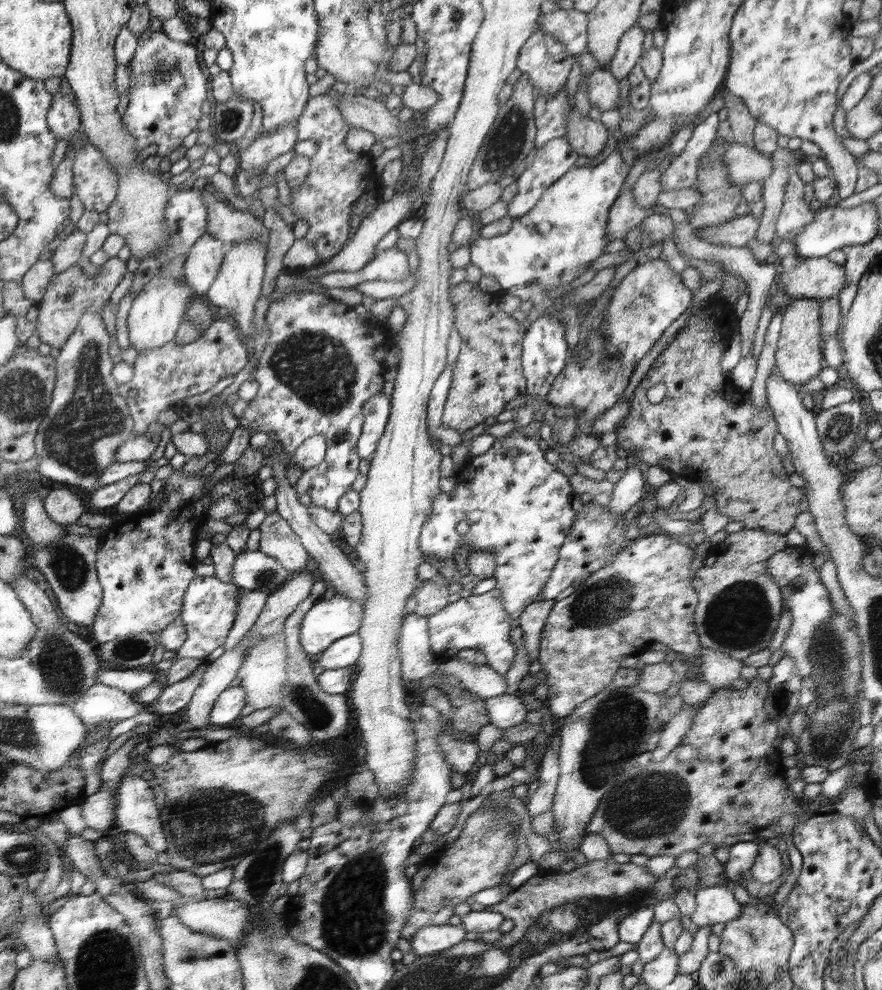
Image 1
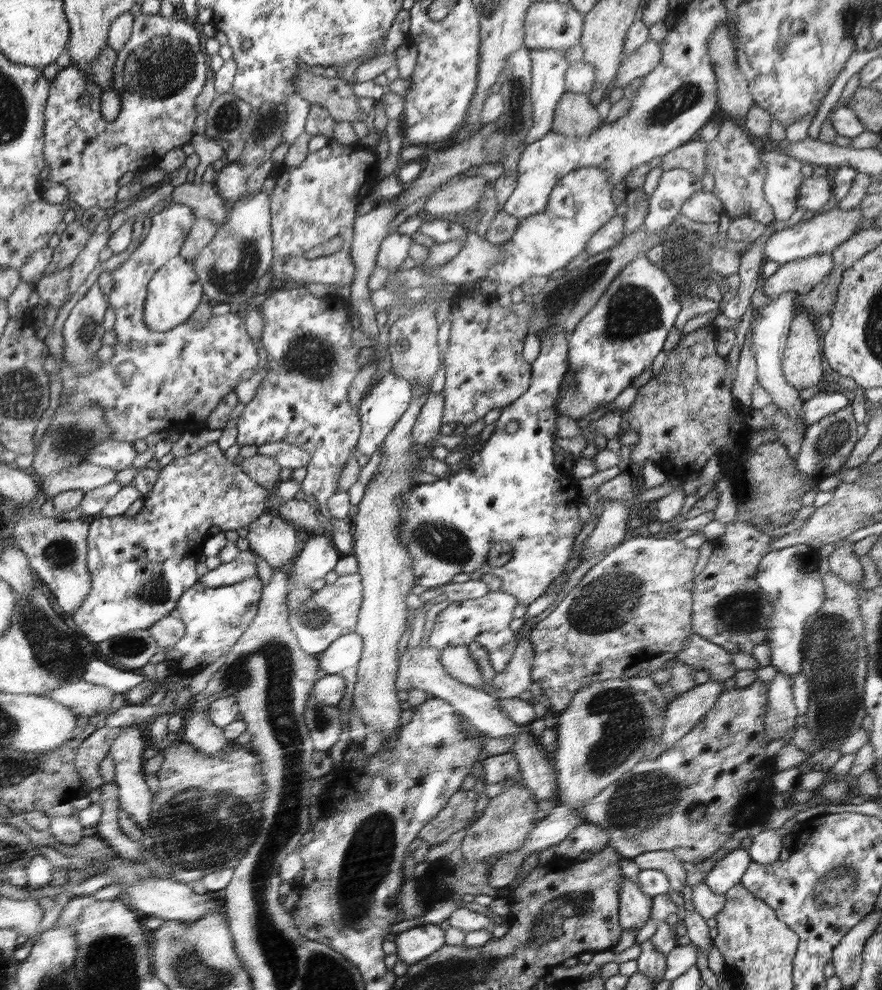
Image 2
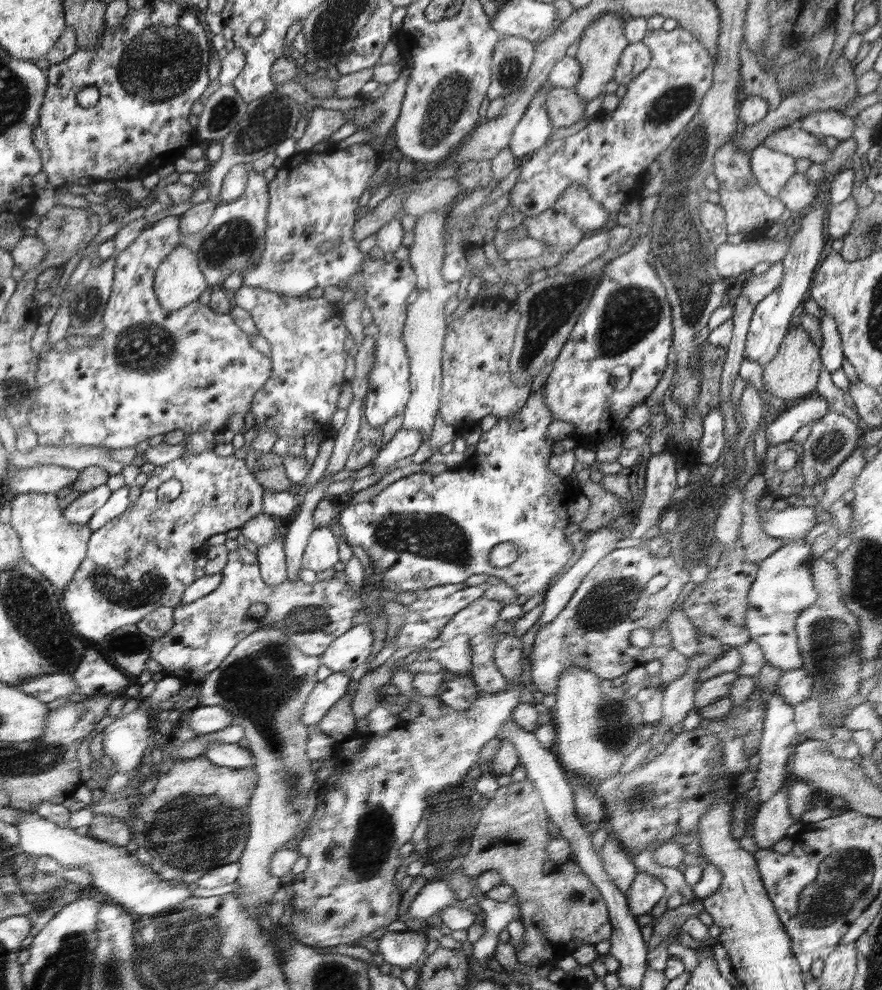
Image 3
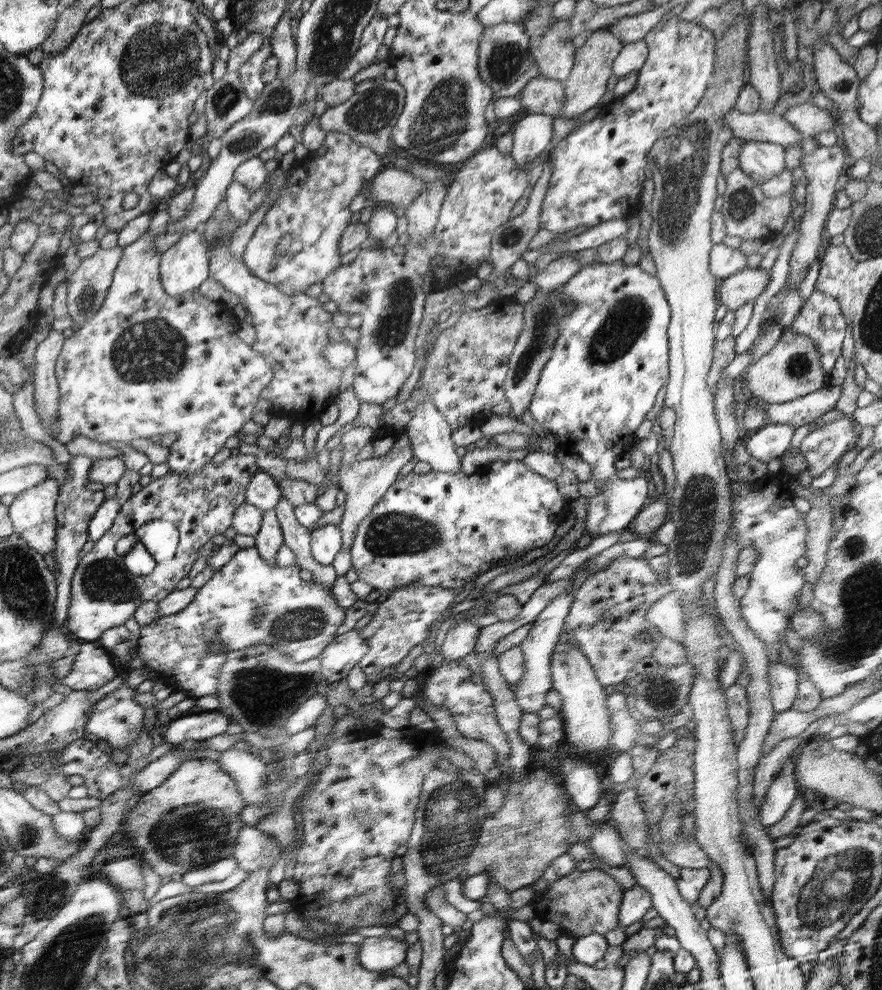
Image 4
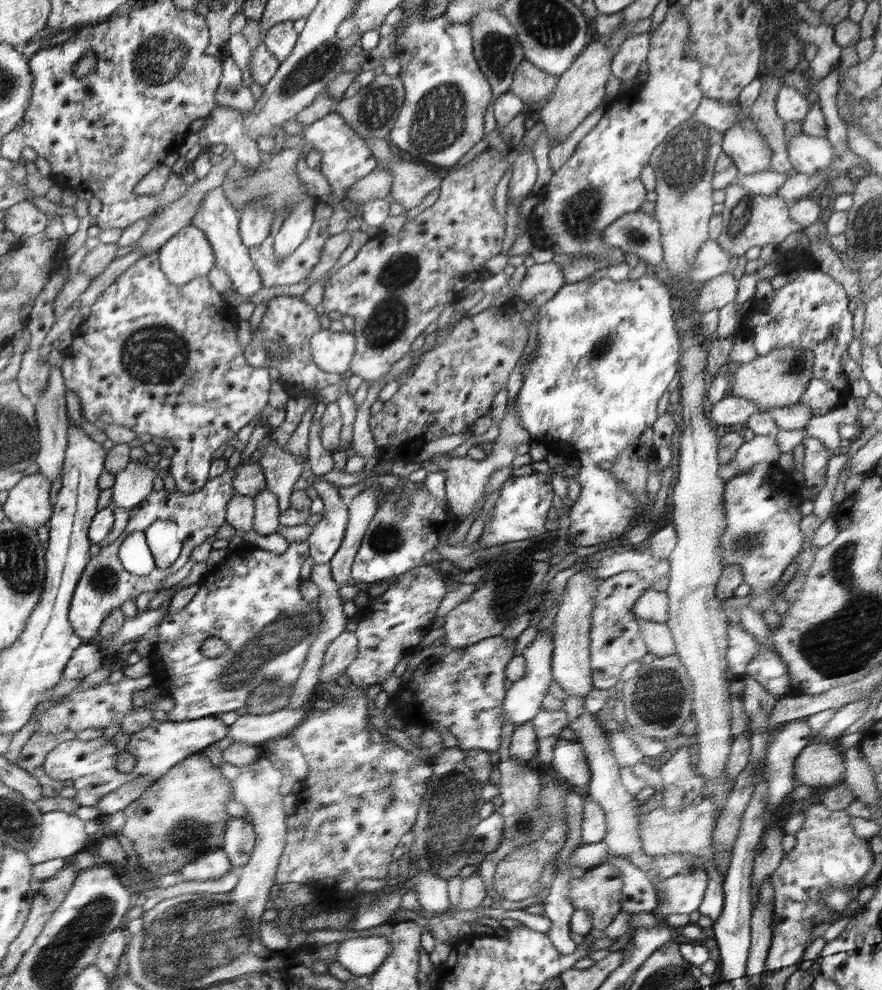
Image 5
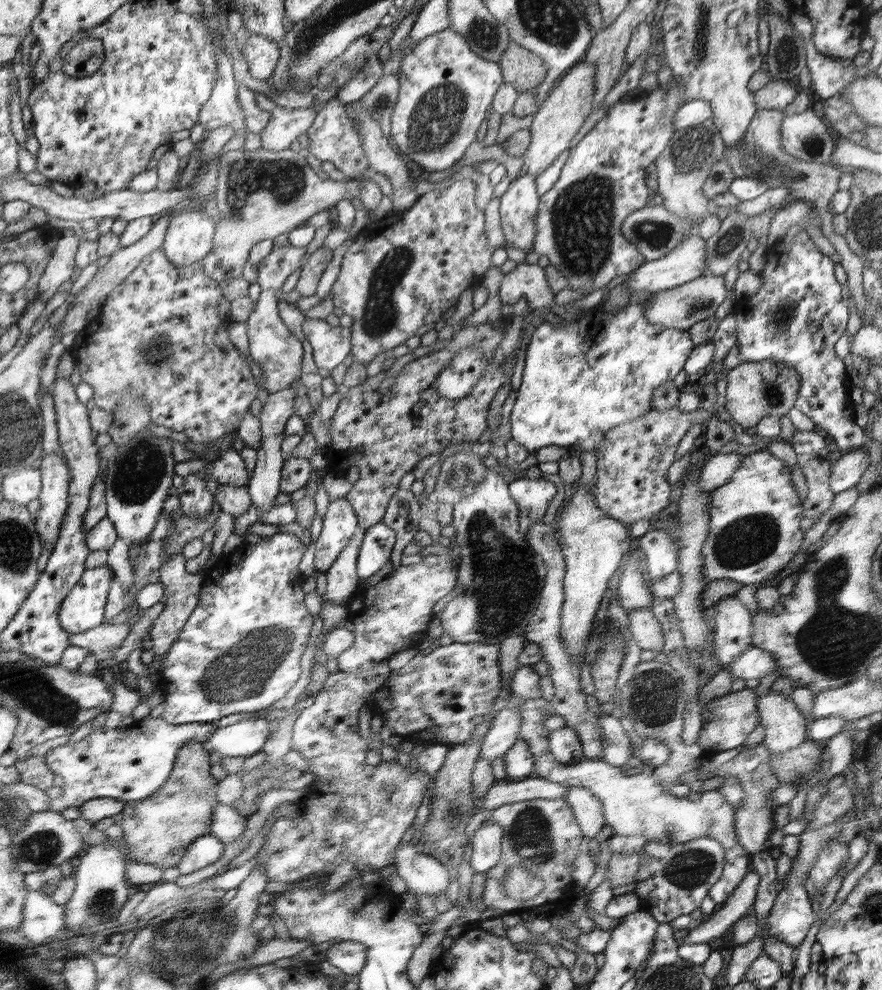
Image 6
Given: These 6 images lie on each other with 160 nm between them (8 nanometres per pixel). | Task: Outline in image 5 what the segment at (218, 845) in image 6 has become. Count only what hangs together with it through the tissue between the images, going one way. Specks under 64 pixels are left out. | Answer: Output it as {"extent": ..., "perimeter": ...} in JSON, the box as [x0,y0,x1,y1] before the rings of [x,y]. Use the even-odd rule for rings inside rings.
{"extent":[179,847,231,882],"perimeter":[[[216,847],[213,852],[207,852],[184,865],[179,872],[188,882],[202,882],[216,880],[229,872],[230,868],[231,862],[226,851]]]}

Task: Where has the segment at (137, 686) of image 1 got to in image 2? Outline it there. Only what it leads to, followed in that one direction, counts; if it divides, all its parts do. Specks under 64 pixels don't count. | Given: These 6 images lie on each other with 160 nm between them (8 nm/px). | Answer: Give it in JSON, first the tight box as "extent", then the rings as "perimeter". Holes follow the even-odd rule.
{"extent":[86,660,146,699],"perimeter":[[[102,660],[90,662],[90,670],[86,670],[86,682],[96,684],[96,686],[106,686],[121,699],[135,686],[144,682],[146,677],[140,672],[124,672],[115,666],[110,666]]]}

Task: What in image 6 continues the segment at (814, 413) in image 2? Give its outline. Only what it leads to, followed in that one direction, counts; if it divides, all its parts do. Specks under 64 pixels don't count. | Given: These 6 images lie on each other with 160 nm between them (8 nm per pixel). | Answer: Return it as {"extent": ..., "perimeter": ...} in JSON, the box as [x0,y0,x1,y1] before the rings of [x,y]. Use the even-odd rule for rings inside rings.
{"extent":[699,453,742,493],"perimeter":[[[726,453],[710,455],[705,461],[699,485],[703,491],[711,493],[714,489],[724,486],[735,470],[740,468],[742,454]]]}

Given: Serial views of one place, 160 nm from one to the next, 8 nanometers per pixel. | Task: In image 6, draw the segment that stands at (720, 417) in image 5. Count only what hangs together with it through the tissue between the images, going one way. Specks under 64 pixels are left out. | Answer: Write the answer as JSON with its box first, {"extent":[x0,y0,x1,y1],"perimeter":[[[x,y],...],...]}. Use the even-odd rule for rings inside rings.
{"extent":[593,405,720,525],"perimeter":[[[675,405],[670,409],[651,410],[642,418],[611,428],[605,435],[603,444],[595,453],[597,465],[593,481],[596,488],[594,497],[599,507],[612,519],[623,522],[625,525],[656,516],[670,502],[670,485],[672,484],[666,480],[666,470],[671,468],[670,464],[675,460],[674,450],[680,442],[680,436],[684,436],[693,424],[706,426],[715,415],[720,415],[718,405],[710,409],[696,409],[690,413],[681,413]]]}

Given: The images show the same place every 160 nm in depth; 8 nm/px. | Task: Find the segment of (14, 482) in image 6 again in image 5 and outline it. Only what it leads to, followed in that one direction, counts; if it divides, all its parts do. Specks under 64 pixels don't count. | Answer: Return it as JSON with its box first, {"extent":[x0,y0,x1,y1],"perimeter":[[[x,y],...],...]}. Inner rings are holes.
{"extent":[2,473,53,529],"perimeter":[[[42,473],[24,475],[2,505],[6,518],[32,529],[44,526],[53,511],[50,488],[51,482]]]}

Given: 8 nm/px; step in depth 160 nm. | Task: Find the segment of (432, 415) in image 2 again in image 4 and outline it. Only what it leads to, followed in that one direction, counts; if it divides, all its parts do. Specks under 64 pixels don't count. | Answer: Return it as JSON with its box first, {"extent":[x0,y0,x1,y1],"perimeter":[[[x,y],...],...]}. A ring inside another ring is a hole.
{"extent":[336,433,413,552],"perimeter":[[[404,433],[394,441],[392,449],[380,457],[372,457],[356,462],[354,460],[354,440],[346,440],[343,451],[341,467],[336,479],[339,482],[339,490],[346,492],[346,509],[339,526],[341,534],[344,536],[342,550],[350,552],[358,523],[371,512],[372,508],[378,504],[380,498],[384,496],[384,493],[388,492],[392,484],[398,480],[400,470],[404,468],[404,464],[413,456],[413,448],[409,436]]]}

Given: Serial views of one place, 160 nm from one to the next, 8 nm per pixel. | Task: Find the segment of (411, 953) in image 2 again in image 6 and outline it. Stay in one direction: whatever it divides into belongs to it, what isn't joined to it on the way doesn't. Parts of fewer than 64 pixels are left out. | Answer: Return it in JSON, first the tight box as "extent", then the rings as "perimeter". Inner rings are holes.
{"extent":[326,941,367,974],"perimeter":[[[338,941],[327,950],[326,960],[344,974],[360,974],[367,964],[367,946],[354,941]]]}

